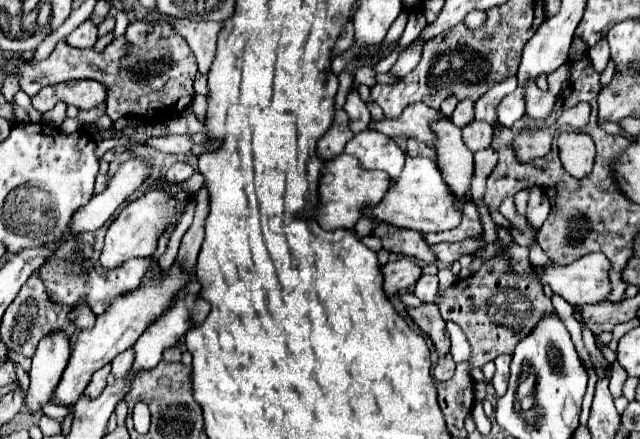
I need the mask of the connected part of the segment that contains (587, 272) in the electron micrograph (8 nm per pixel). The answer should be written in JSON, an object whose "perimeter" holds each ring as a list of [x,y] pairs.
{"perimeter":[[[589,253],[577,263],[567,267],[549,265],[545,267],[543,277],[537,277],[541,283],[549,283],[553,293],[559,293],[571,305],[603,303],[611,295],[609,283],[609,259],[601,253]]]}

